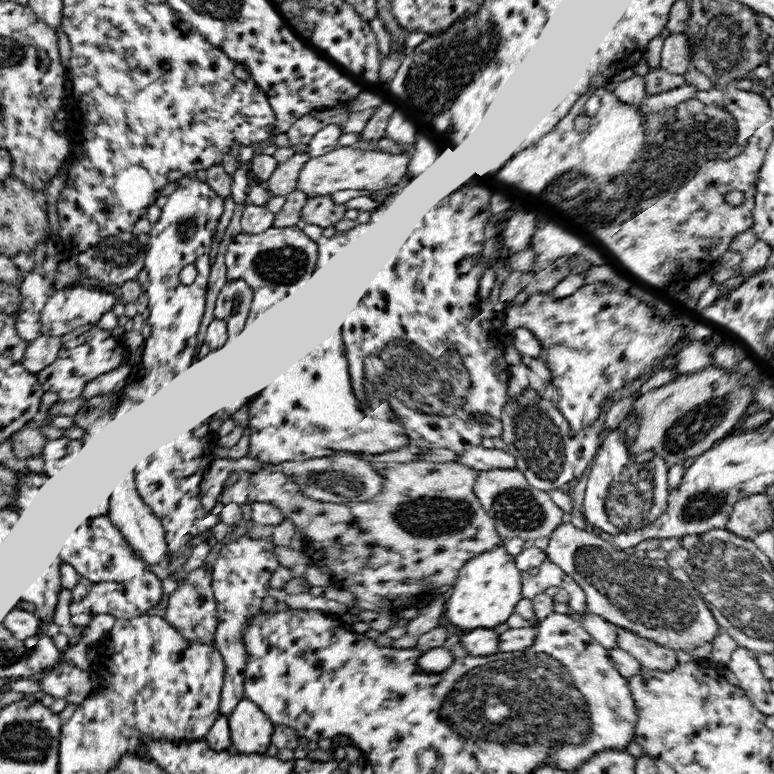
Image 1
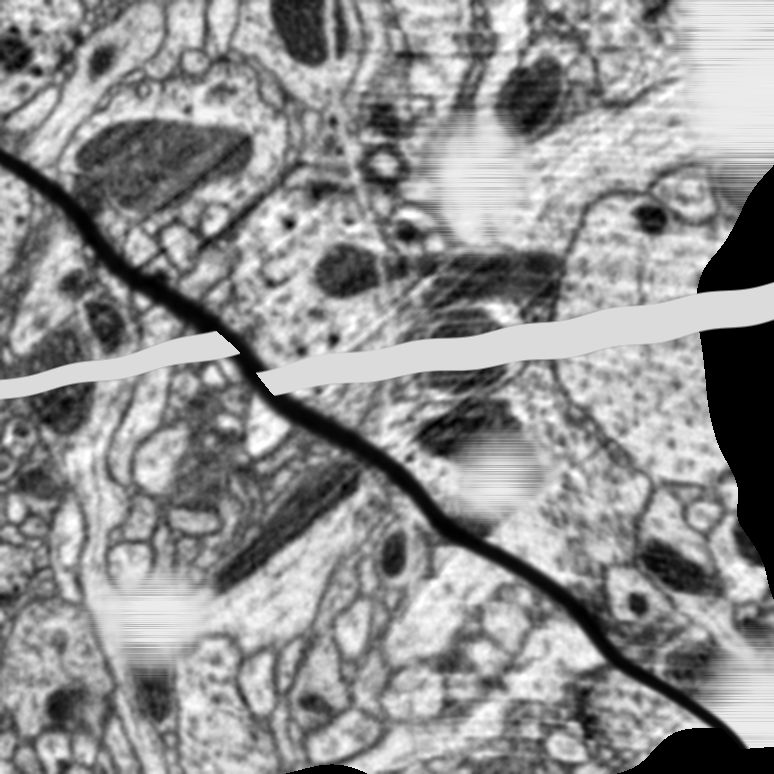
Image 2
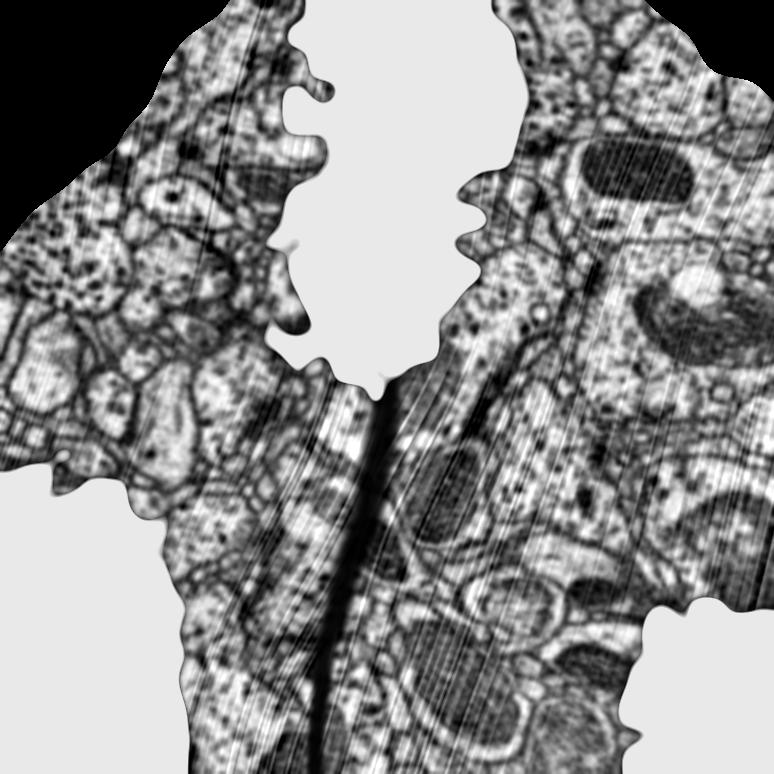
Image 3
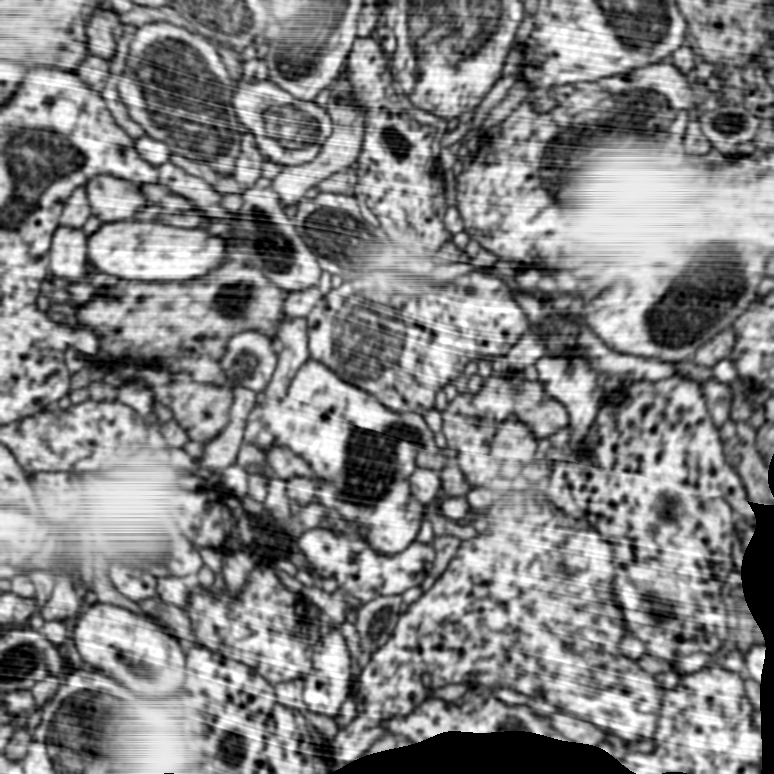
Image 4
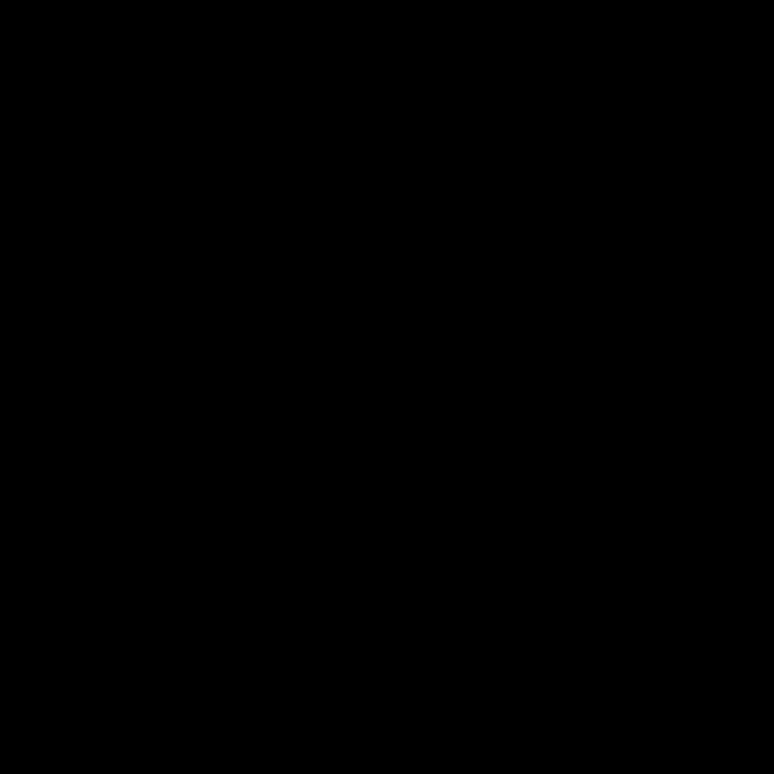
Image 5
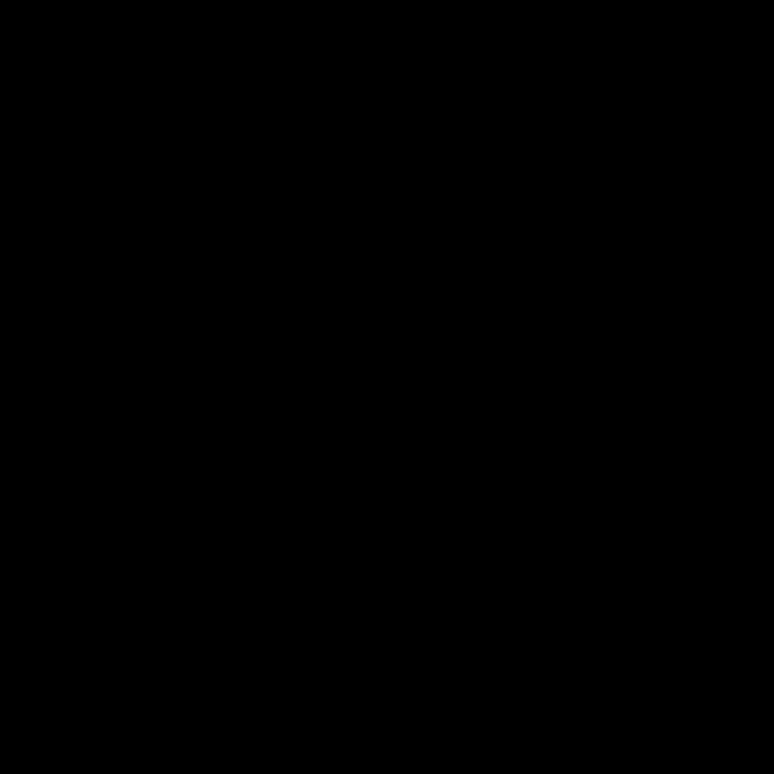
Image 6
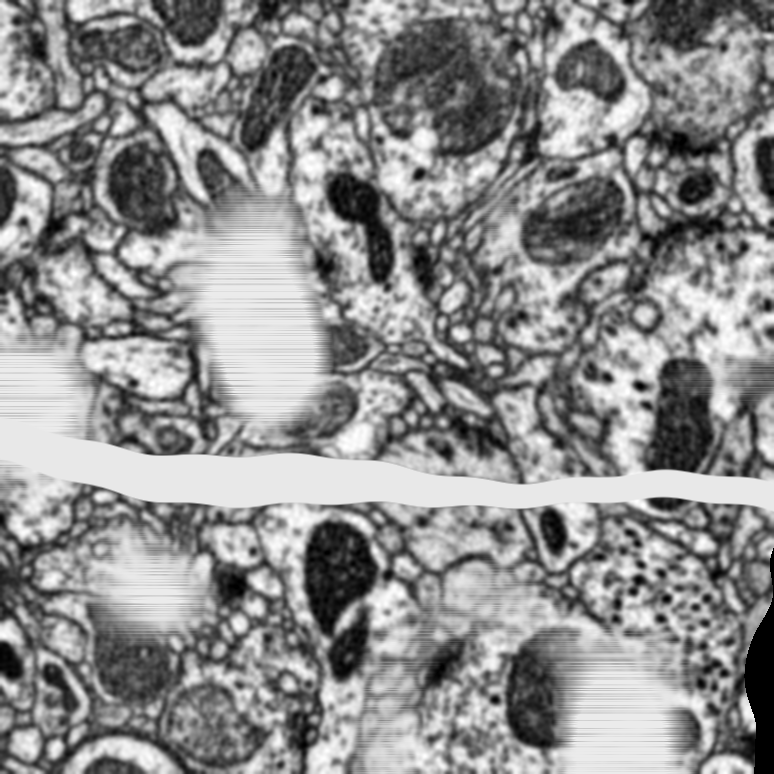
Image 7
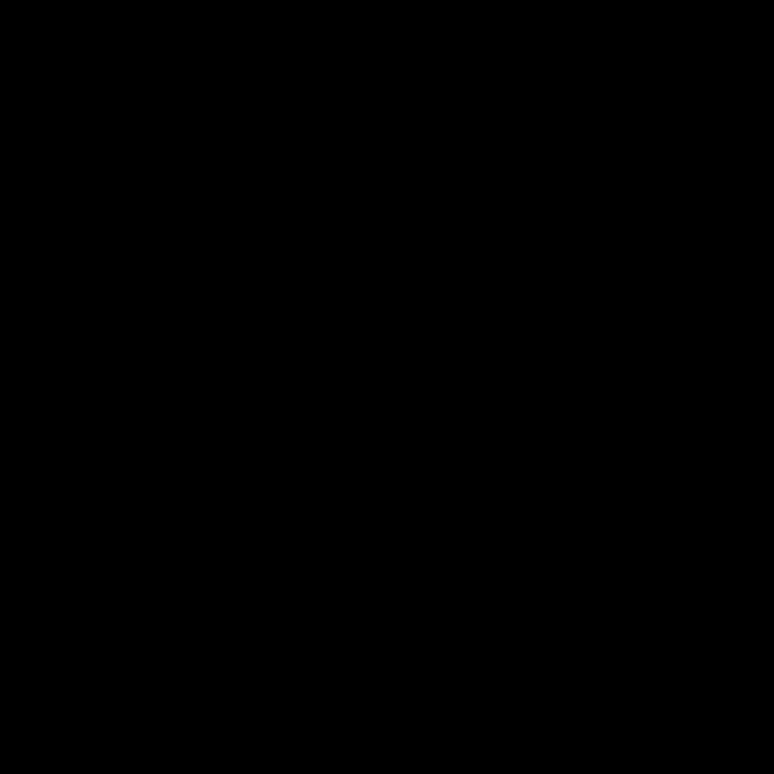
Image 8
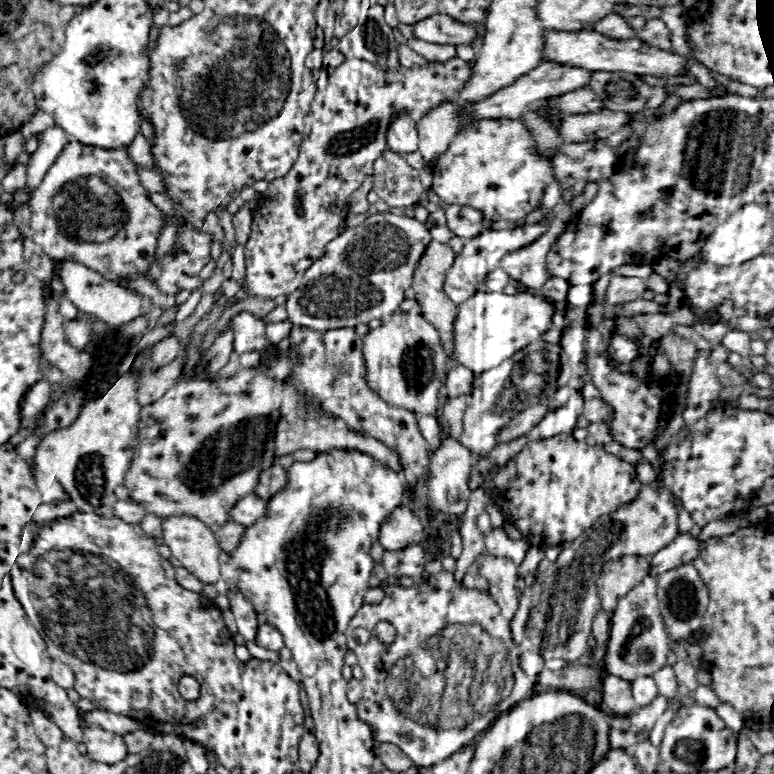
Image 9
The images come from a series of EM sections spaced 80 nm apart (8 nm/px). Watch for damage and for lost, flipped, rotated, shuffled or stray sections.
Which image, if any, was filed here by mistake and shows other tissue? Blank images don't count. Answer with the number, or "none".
2

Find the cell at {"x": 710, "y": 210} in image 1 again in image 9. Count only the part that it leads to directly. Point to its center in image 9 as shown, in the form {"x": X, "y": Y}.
{"x": 91, "y": 206}

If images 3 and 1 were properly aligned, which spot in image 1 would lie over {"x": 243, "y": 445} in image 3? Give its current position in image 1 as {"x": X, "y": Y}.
{"x": 202, "y": 504}

